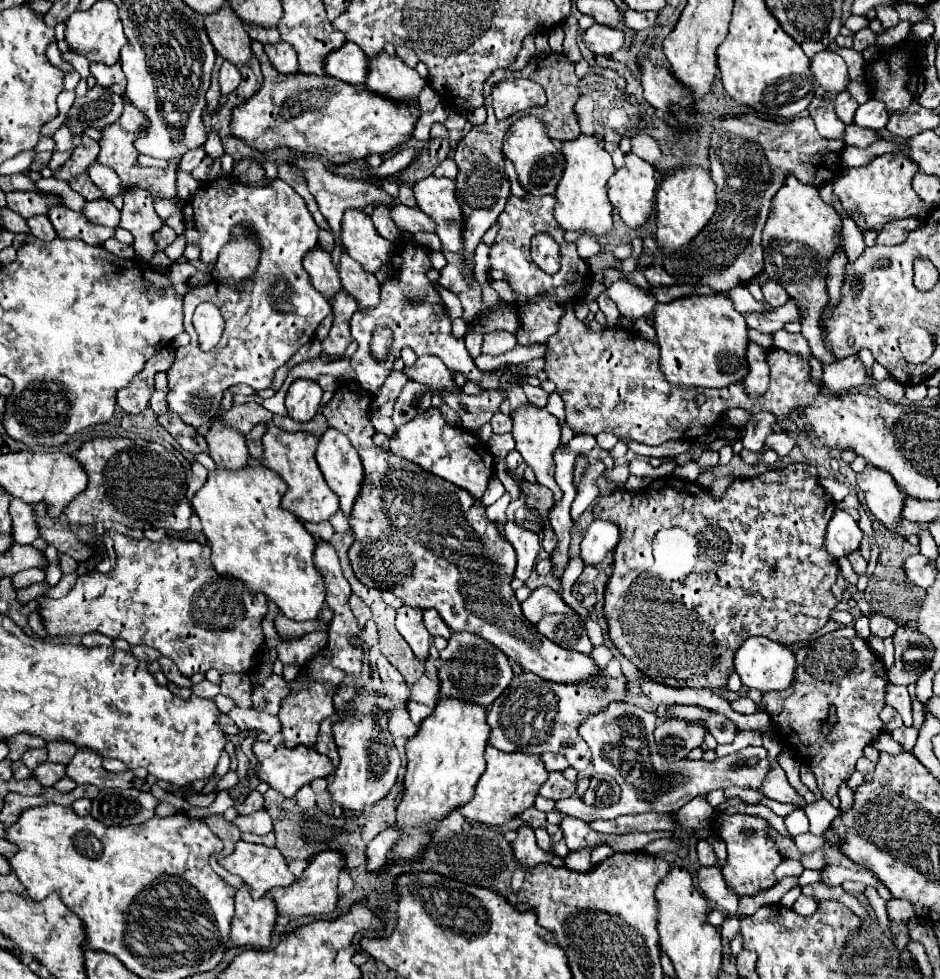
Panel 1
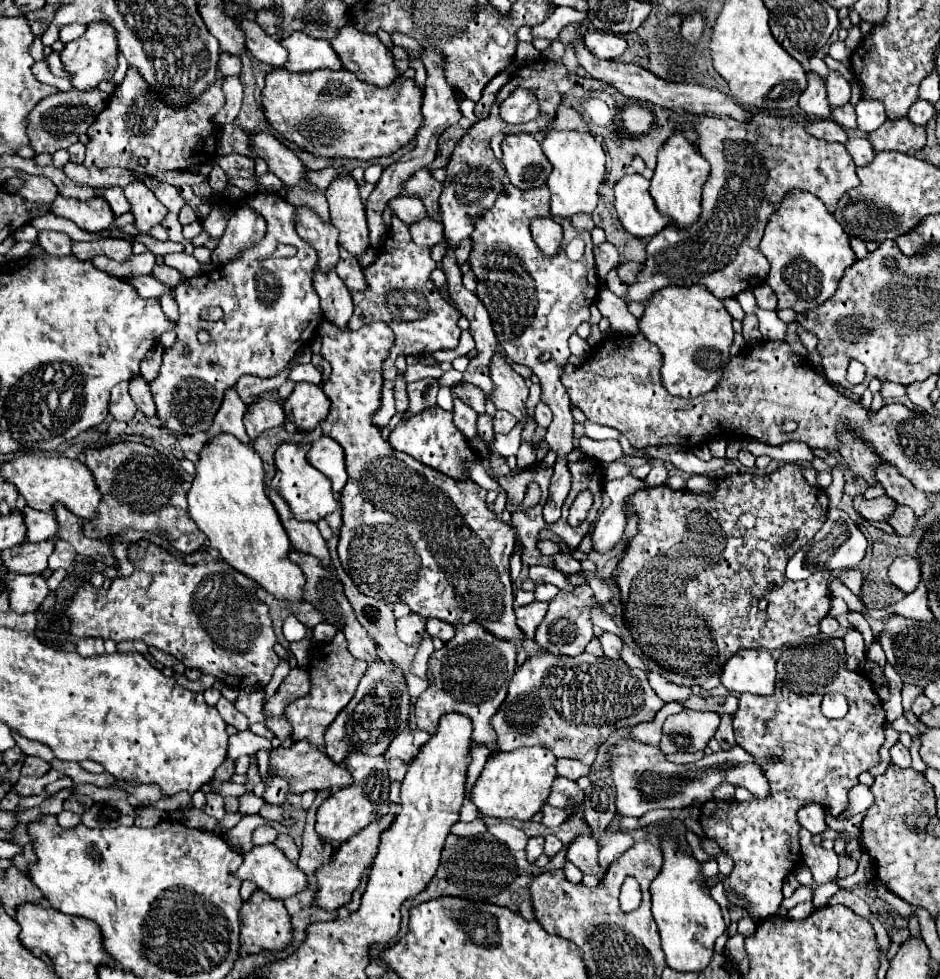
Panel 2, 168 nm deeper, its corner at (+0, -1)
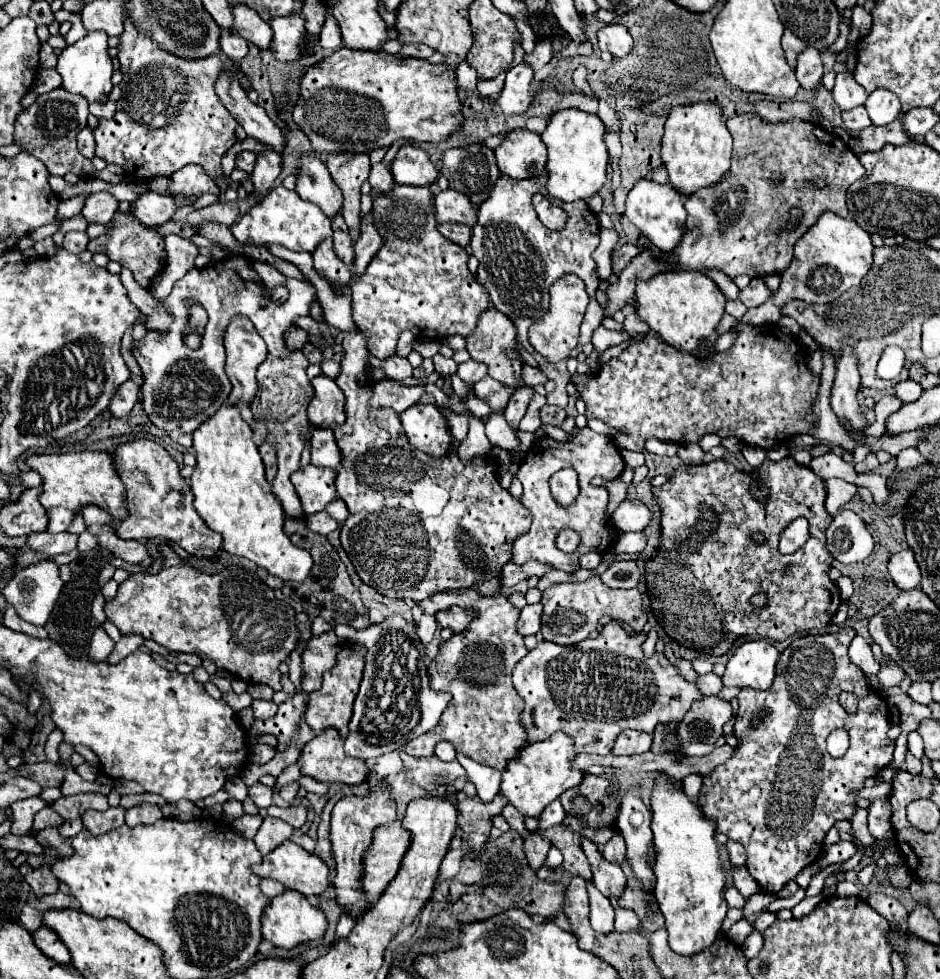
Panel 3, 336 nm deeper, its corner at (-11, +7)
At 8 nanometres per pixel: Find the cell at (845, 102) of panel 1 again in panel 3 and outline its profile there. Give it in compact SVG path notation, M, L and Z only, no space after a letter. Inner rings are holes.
M859 105L859 107L851 109L851 111L843 111L841 115L843 115L845 127L851 129L851 131L863 131L865 127L871 125L871 119L869 119L869 115L867 115L863 105Z

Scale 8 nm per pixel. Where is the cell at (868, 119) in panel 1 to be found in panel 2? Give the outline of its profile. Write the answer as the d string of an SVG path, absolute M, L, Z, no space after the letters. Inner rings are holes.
M860 99L856 103L856 115L858 115L858 129L864 133L876 131L886 121L884 105L874 99Z

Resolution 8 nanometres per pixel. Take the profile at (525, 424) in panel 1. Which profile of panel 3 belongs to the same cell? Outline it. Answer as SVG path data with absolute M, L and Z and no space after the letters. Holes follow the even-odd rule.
M487 309L487 311L479 317L473 335L467 337L467 351L469 351L469 355L471 355L473 359L479 359L479 361L487 363L489 375L491 375L493 379L497 379L499 383L503 383L505 387L521 389L521 387L525 385L525 383L523 383L523 377L521 377L523 361L521 361L519 357L509 357L509 355L507 355L507 351L519 353L517 331L515 331L515 325L513 325L501 311Z

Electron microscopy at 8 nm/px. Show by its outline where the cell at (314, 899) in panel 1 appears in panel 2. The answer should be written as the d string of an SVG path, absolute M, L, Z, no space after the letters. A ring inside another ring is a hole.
M394 809L380 821L380 823L370 823L360 835L354 835L348 843L344 843L334 859L326 865L322 865L316 873L318 877L318 897L316 897L316 905L320 905L322 909L338 909L342 905L346 905L352 899L352 893L358 889L362 875L372 867L374 857L378 853L378 845L380 845L380 835L384 829L388 829L388 825L394 821Z

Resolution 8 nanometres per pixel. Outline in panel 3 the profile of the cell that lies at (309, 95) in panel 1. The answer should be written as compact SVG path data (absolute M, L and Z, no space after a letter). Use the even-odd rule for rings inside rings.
M337 49L305 71L299 83L299 95L301 101L293 107L293 121L309 137L313 149L323 153L371 153L379 147L391 147L399 139L409 143L437 143L453 135L461 123L459 89L455 73L447 65L433 65L425 59L399 57L385 51Z

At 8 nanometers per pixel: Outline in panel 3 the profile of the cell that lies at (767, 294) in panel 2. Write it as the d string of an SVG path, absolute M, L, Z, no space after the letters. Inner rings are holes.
M753 277L751 283L749 283L749 287L739 293L739 299L741 299L741 303L745 307L751 309L751 307L763 305L771 295L773 295L773 291L765 285L765 281L761 277Z

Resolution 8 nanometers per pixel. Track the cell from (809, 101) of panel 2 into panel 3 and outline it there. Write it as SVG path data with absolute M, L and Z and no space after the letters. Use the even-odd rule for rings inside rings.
M807 47L797 59L797 79L803 89L813 91L823 85L823 61L815 47Z

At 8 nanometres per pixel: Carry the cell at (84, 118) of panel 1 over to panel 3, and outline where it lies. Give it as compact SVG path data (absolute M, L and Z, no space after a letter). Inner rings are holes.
M57 87L45 95L39 95L33 105L29 105L15 123L15 143L19 143L27 153L41 159L51 175L63 177L65 173L73 171L79 177L99 177L107 183L121 183L123 181L123 169L117 165L107 165L103 173L97 173L91 165L91 161L75 161L79 157L75 137L85 127L85 117L89 115L89 103L83 99L83 95L71 95L69 91L63 91L63 87Z

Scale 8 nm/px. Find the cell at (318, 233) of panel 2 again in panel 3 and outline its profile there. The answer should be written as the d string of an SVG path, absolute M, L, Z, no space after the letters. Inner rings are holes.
M305 155L297 169L297 189L301 199L307 199L321 207L321 211L333 219L341 213L343 207L343 195L339 187L333 183L325 163L319 159Z

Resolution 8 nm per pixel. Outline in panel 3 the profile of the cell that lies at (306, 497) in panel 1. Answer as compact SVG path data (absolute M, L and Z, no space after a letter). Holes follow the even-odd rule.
M311 463L291 475L291 483L295 485L303 511L307 515L323 511L337 497L335 475L335 469L315 467Z

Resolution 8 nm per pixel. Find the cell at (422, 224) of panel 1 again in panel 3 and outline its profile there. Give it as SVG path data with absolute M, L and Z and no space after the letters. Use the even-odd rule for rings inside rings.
M439 223L437 229L439 229L439 233L441 233L445 239L449 239L449 241L461 245L461 247L467 247L467 245L469 245L471 227L467 227L467 225L457 225L457 223Z

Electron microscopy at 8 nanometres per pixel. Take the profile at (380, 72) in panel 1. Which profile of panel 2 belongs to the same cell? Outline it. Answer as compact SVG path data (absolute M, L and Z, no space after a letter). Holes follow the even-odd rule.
M352 19L330 43L342 65L366 83L386 87L400 75L392 63L390 49L374 33L356 29L356 21Z

